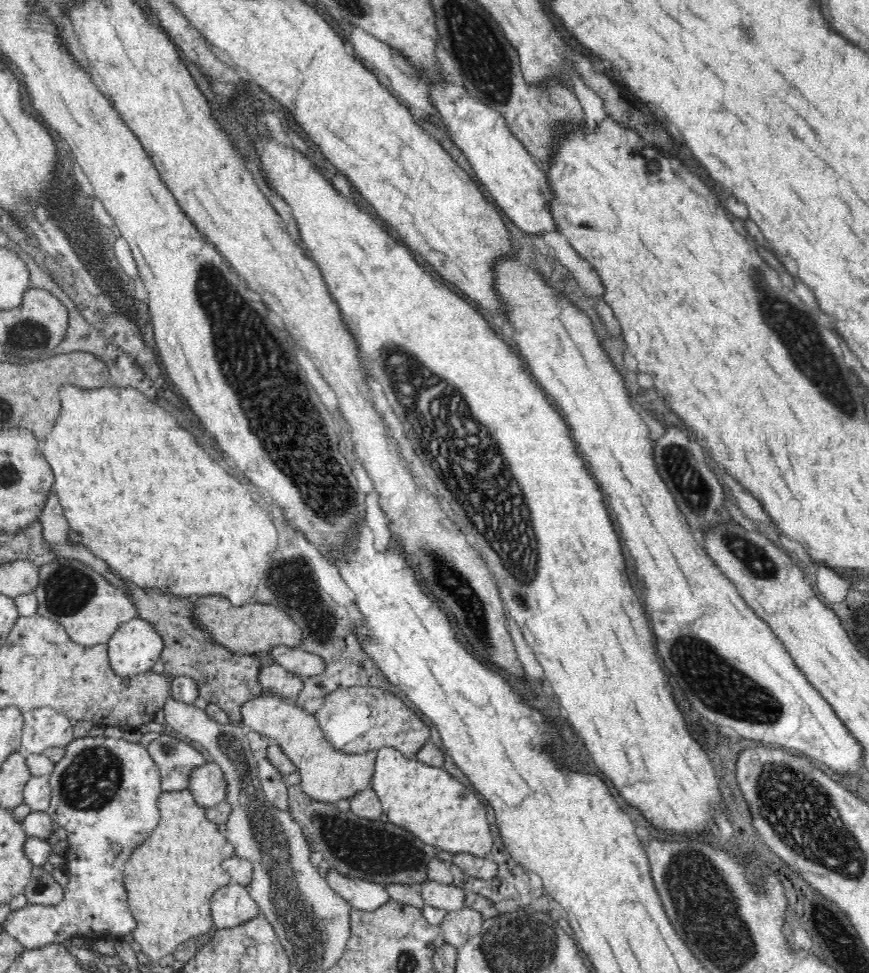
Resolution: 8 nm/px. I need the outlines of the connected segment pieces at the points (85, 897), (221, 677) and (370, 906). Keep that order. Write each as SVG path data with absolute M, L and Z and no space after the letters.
M86 736L85 738L73 740L73 742L66 744L64 747L66 747L65 757L60 760L60 762L54 763L54 768L48 776L50 802L46 812L56 827L62 826L67 832L66 841L69 844L69 848L64 859L65 862L68 862L68 864L66 864L68 874L72 874L72 876L70 876L70 884L64 887L64 898L56 906L44 907L43 905L27 904L18 910L8 913L2 923L4 932L14 937L26 949L37 949L50 943L62 943L64 940L68 940L68 938L72 939L74 936L91 936L92 938L102 939L123 937L132 934L133 928L136 927L136 919L133 917L128 906L128 893L125 892L124 881L122 880L122 875L124 875L123 869L126 860L129 860L130 854L136 849L136 846L140 846L140 844L144 842L144 838L148 838L152 830L156 828L157 820L160 818L160 813L157 810L158 798L163 793L160 786L160 772L156 762L154 762L142 744L134 744L134 742L126 742L126 740L113 737L98 736L98 738L90 738Z
M127 584L133 602L137 608L137 616L152 624L163 646L161 660L165 670L173 677L192 677L198 685L198 694L208 703L218 705L226 712L232 723L240 724L240 708L244 702L260 697L262 683L258 681L258 672L262 660L254 654L239 655L216 644L208 633L197 628L189 618L191 598L176 597L170 593L156 592L152 589L140 589L136 585Z
M330 869L326 880L335 894L340 895L346 902L350 903L350 906L358 910L375 910L390 899L388 891L382 886L340 876L340 873L336 873L334 869Z

